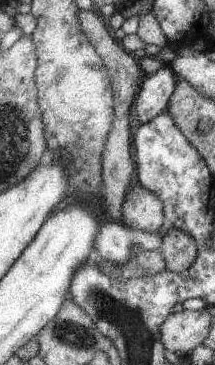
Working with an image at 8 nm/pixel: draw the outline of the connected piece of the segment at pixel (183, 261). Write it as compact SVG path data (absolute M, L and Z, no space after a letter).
M167 227L158 247L164 261L164 269L180 273L190 267L197 255L197 242L185 231Z

